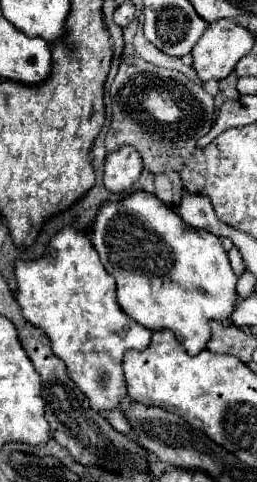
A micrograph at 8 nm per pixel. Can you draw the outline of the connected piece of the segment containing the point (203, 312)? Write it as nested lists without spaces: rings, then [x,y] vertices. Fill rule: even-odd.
[[[133,192],[131,196],[123,198],[121,202],[105,202],[99,212],[97,212],[97,218],[91,226],[91,242],[101,258],[101,264],[105,266],[105,270],[117,280],[117,300],[119,300],[119,306],[123,308],[125,314],[129,314],[133,320],[137,320],[139,324],[143,324],[145,328],[149,330],[157,330],[157,328],[167,328],[171,332],[175,332],[177,340],[183,344],[183,348],[189,352],[189,354],[197,354],[201,350],[205,350],[205,344],[209,340],[209,320],[219,320],[219,322],[227,322],[231,318],[231,312],[235,308],[235,302],[237,302],[237,294],[235,294],[235,284],[237,284],[237,276],[229,264],[229,258],[227,258],[227,250],[221,246],[219,238],[215,234],[211,234],[209,230],[205,228],[193,228],[189,224],[185,224],[181,220],[181,216],[177,212],[173,212],[173,208],[169,208],[167,204],[163,204],[155,194],[149,194],[149,192]]]

